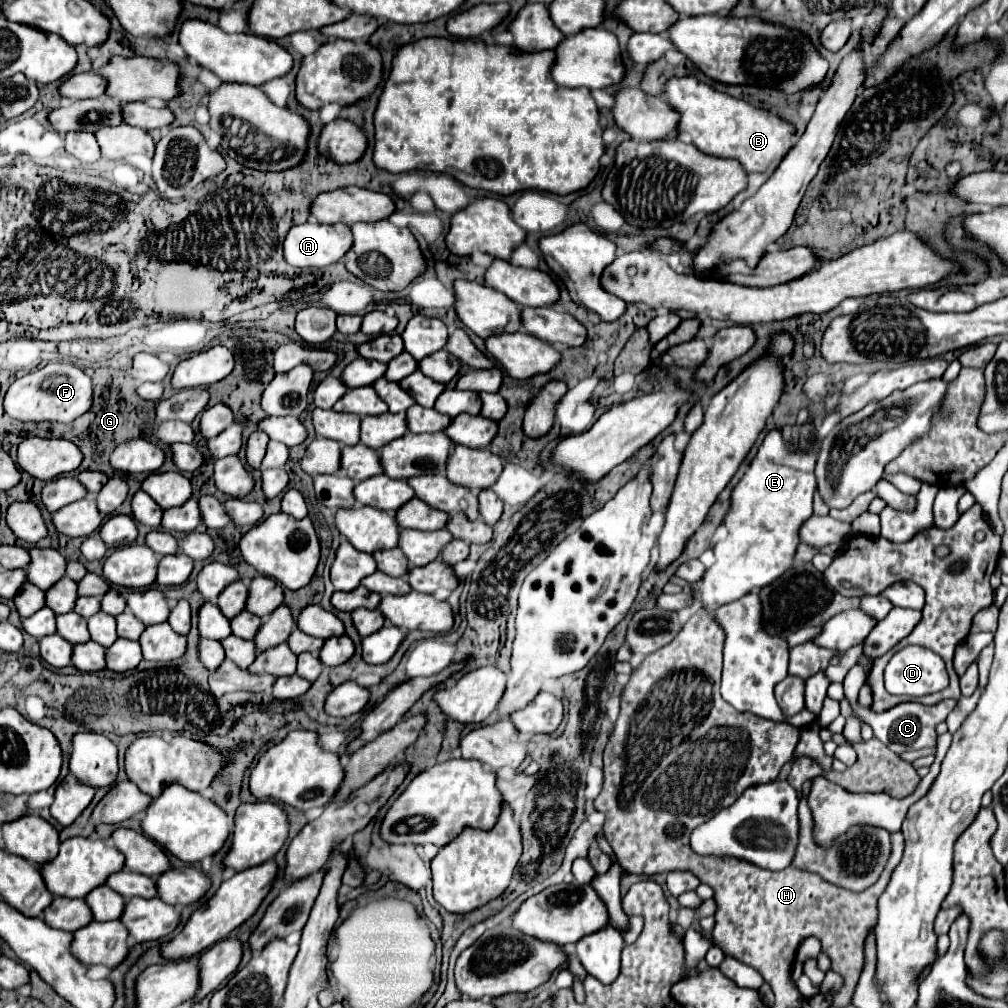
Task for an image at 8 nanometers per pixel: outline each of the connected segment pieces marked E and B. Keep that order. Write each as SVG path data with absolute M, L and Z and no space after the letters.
M772 429L764 437L748 471L732 489L730 509L722 521L728 535L712 547L716 563L706 569L700 583L690 583L694 603L714 611L718 605L732 603L772 583L792 565L794 551L800 543L798 529L812 515L814 461L816 451L810 443L806 449L794 449L780 429Z
M670 77L662 87L662 97L680 115L676 139L692 143L706 155L722 159L738 159L748 173L764 173L770 163L780 161L790 149L794 127L766 109L756 109L742 99L716 91L712 85L700 83L696 77Z

